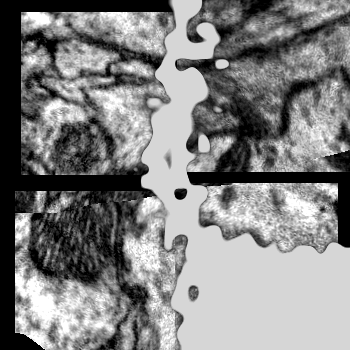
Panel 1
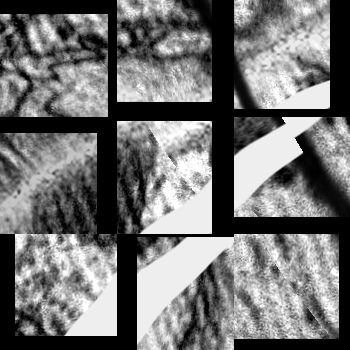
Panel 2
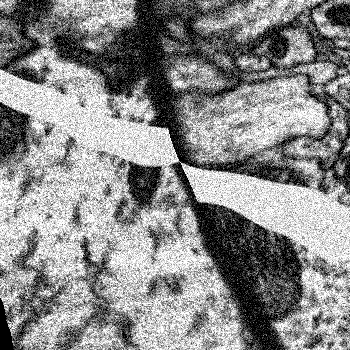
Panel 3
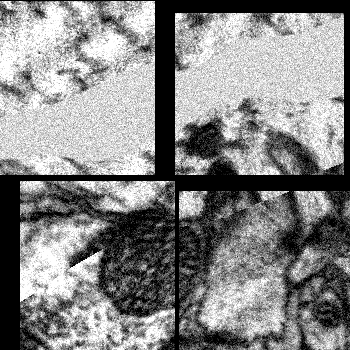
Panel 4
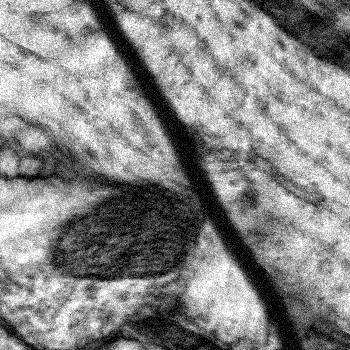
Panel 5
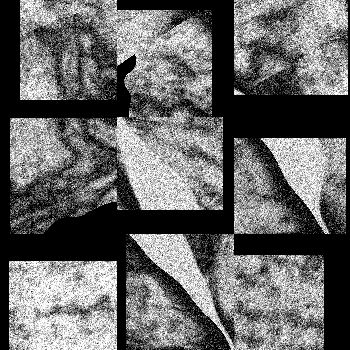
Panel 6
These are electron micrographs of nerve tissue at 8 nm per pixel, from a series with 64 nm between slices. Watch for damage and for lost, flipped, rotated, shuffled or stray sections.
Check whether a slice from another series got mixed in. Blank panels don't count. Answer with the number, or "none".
none

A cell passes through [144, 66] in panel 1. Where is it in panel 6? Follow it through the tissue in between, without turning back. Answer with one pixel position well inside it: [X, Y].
[90, 71]

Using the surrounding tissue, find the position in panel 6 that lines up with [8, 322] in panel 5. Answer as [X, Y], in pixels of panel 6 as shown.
[200, 110]

